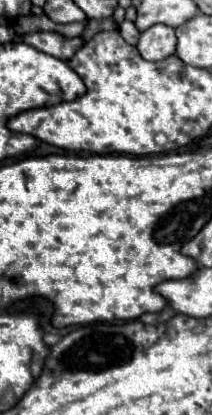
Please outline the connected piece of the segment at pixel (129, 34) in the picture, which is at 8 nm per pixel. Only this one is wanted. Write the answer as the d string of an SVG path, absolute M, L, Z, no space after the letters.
M122 21L120 23L120 35L124 37L124 41L126 43L130 43L130 45L136 45L138 43L138 29L136 29L136 25L132 23L132 21Z

